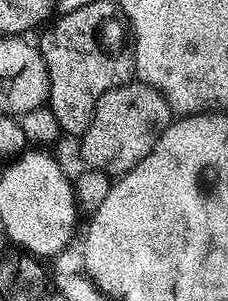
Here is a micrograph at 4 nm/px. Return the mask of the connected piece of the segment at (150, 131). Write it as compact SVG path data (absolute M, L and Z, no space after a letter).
M137 81L125 83L108 89L99 97L80 136L82 159L86 162L83 164L89 170L102 171L111 177L128 173L137 163L144 161L172 119L161 94Z

